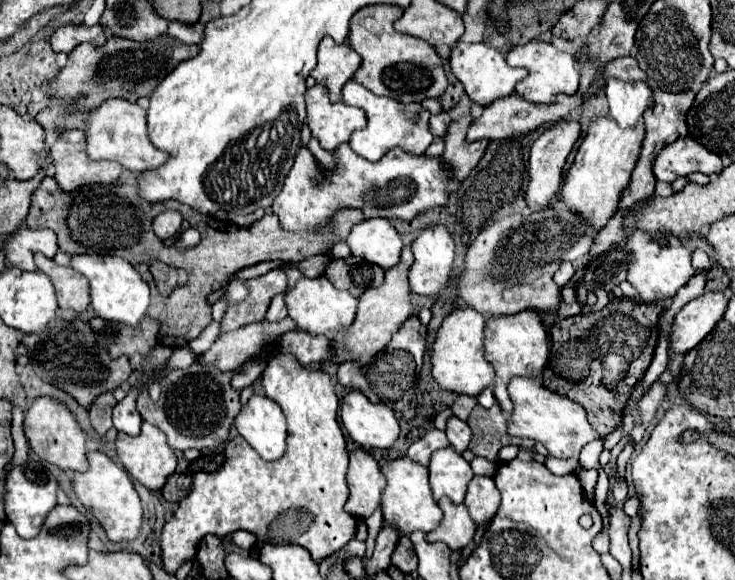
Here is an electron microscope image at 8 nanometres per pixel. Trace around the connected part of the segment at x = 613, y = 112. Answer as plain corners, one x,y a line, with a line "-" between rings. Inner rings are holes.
608,77
606,97
610,103
610,117
620,127
634,127
652,103
652,89
644,81
622,81

